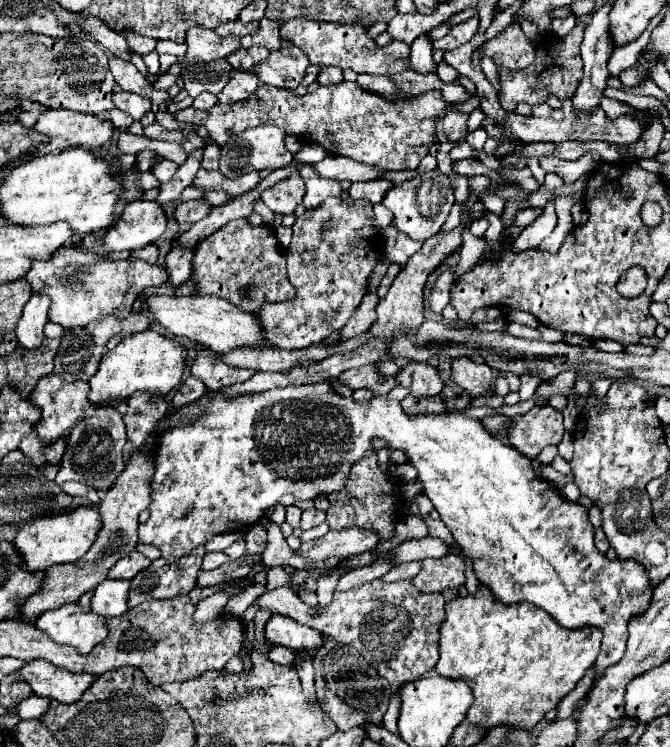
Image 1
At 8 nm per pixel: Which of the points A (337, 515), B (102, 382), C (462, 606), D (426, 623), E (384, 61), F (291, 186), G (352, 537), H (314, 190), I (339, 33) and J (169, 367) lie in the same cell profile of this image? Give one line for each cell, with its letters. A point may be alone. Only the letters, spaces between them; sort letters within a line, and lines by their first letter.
A
B J
C
D
E I
F
G
H

